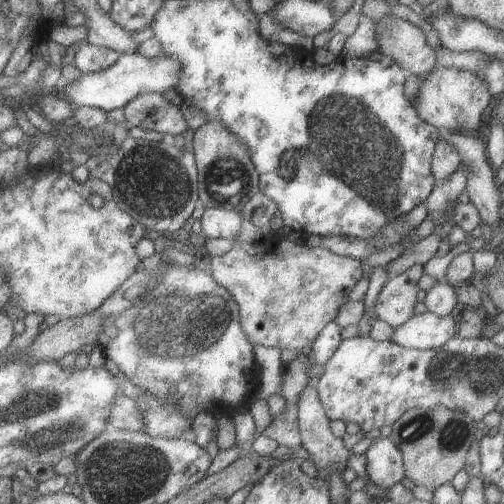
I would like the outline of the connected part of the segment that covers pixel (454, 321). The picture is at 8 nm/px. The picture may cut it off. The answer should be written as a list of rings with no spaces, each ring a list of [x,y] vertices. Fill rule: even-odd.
[[[430,311],[413,316],[395,330],[390,341],[409,349],[441,348],[459,336],[459,316],[459,311],[447,317],[439,317]]]

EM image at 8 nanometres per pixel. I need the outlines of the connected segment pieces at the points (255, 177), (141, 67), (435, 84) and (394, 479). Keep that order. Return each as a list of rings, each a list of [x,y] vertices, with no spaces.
[[[219,122],[205,123],[194,132],[194,148],[198,170],[200,173],[200,201],[206,209],[212,207],[235,208],[242,212],[247,202],[261,191],[260,173],[255,167],[250,151],[246,148],[243,138],[236,137]]]
[[[128,52],[121,54],[120,60],[109,69],[82,73],[82,77],[77,82],[67,82],[69,86],[65,86],[64,92],[59,95],[76,107],[87,105],[111,112],[115,108],[124,108],[142,93],[163,94],[170,89],[175,90],[179,83],[179,72],[179,62],[170,57],[149,59],[138,52]]]
[[[439,66],[422,79],[422,88],[415,106],[421,119],[439,130],[475,133],[483,124],[483,114],[493,106],[494,96],[477,72]]]
[[[390,436],[373,439],[365,454],[367,477],[384,489],[389,489],[393,484],[400,483],[403,478],[406,478],[403,452]]]

